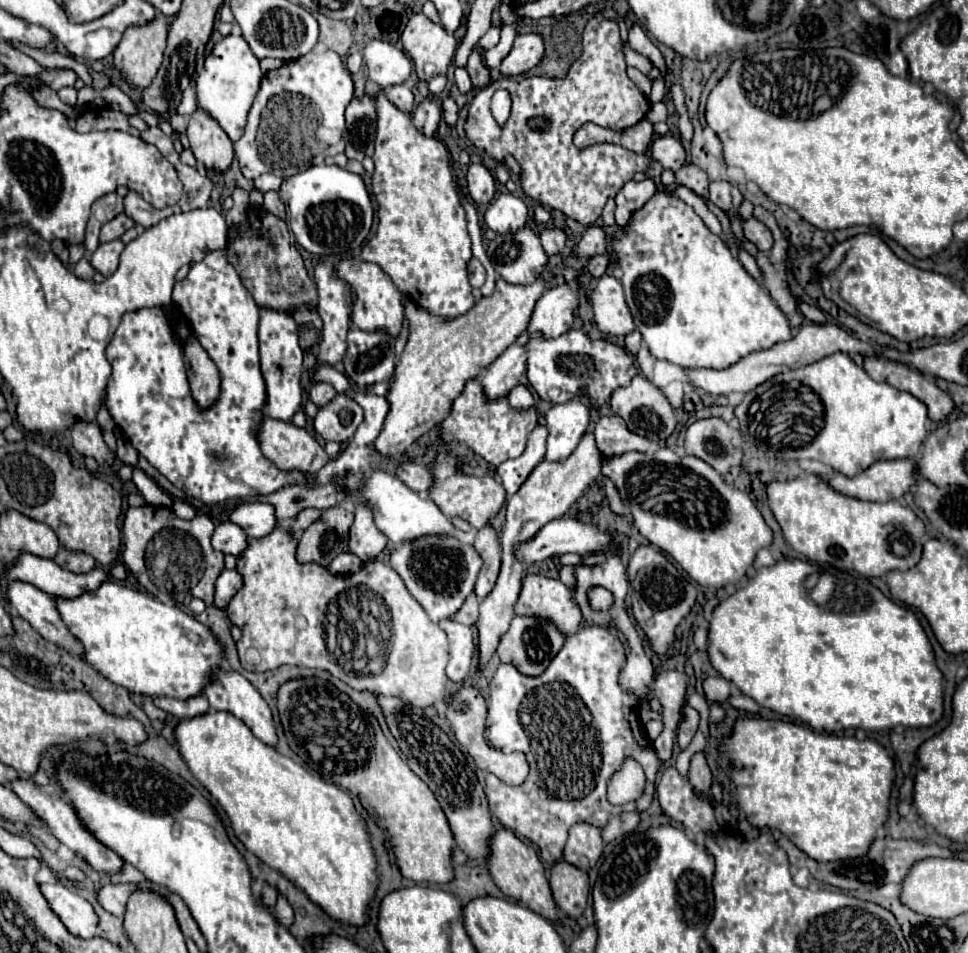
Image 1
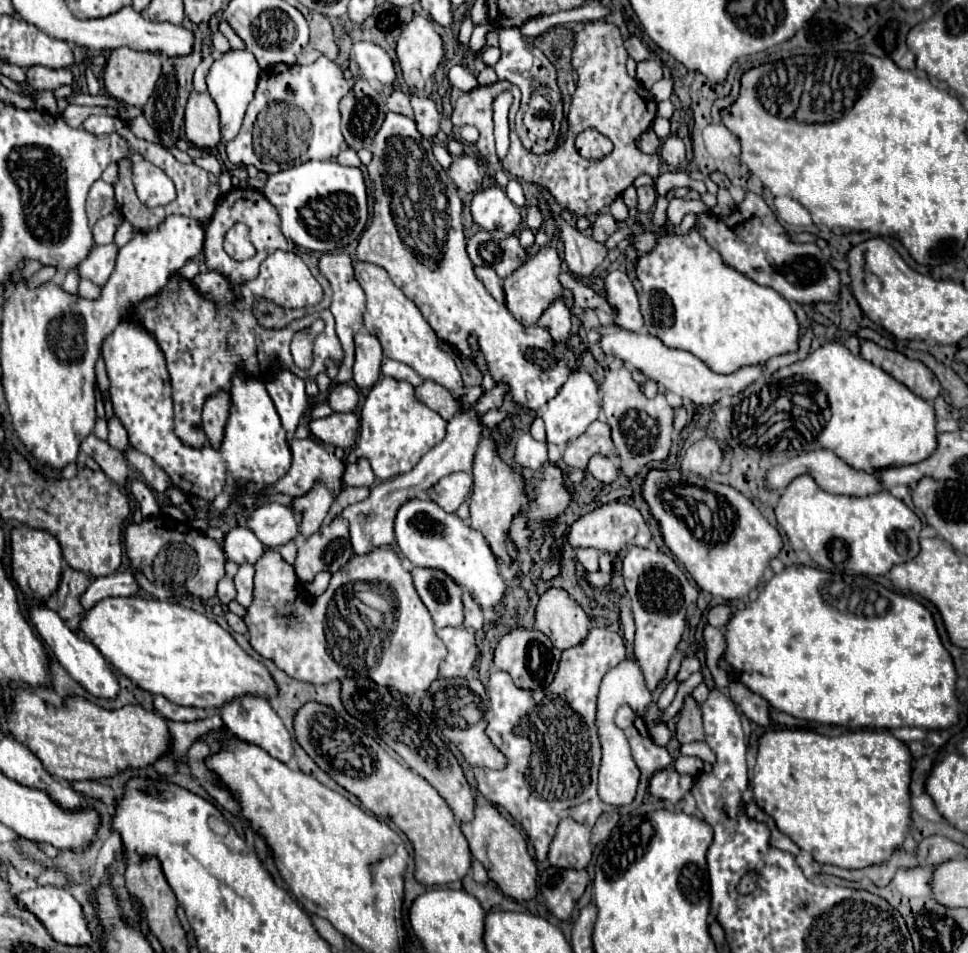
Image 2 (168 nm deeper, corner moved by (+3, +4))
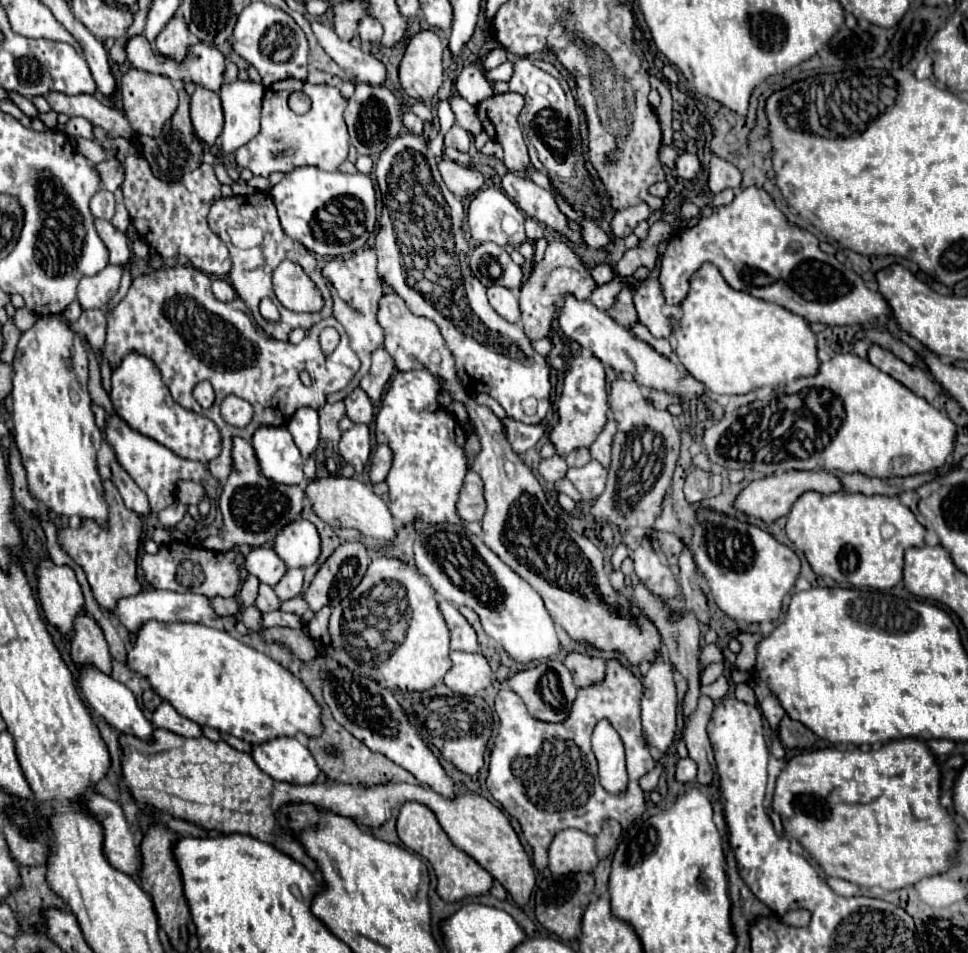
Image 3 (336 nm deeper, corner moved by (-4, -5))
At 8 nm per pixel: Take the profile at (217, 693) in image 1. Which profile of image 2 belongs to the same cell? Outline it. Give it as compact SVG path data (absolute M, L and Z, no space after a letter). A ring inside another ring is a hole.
M245 693L243 697L237 697L235 701L227 701L227 705L221 705L219 715L221 715L223 723L227 725L227 729L233 731L243 741L251 741L251 743L259 745L271 757L275 757L275 759L279 759L283 763L287 763L291 759L293 747L291 747L289 731L285 729L279 715L271 709L269 701L263 701L263 697L251 697L251 693Z

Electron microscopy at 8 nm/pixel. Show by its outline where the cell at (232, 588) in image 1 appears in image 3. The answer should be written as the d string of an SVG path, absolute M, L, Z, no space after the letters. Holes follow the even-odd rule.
M260 584L260 592L258 592L258 598L256 598L256 606L262 612L274 612L274 610L280 608L280 600L278 600L276 592L270 586Z

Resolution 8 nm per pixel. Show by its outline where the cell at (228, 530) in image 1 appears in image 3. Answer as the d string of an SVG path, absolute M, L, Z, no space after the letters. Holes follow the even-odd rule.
M262 546L262 548L254 548L246 556L246 570L256 578L260 578L260 582L268 586L276 586L288 568L272 548Z

